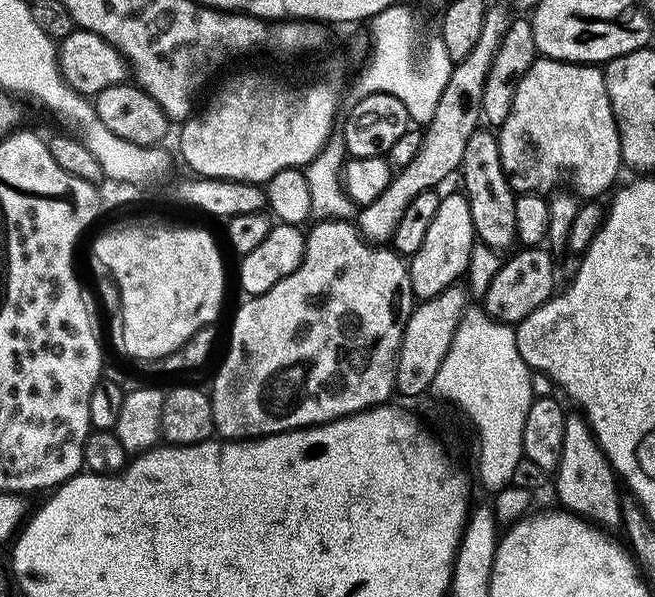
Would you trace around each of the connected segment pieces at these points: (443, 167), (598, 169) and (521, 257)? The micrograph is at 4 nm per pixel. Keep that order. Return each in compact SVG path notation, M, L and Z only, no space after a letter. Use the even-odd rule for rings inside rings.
M488 4L486 22L482 22L482 34L474 45L474 50L466 54L466 58L455 61L450 74L450 82L446 82L446 90L442 90L442 98L438 98L438 106L434 110L434 118L423 129L420 149L406 162L404 168L393 175L391 182L374 202L361 207L358 227L365 240L384 246L392 239L392 232L398 230L398 222L406 212L406 206L418 198L418 194L439 189L440 183L461 167L463 150L470 136L478 131L482 124L482 86L486 86L486 74L490 70L490 62L494 62L494 54L502 42L502 34L506 34L510 13L500 4Z
M538 58L518 82L518 90L514 90L510 118L499 125L498 139L505 177L516 194L551 193L557 187L555 184L560 176L569 176L572 179L571 191L577 197L600 198L604 191L607 193L617 183L616 175L622 171L619 131L607 96L604 74L599 67L591 64Z
M524 246L519 250L521 252L513 251L513 256L508 256L503 261L501 269L494 275L494 280L490 282L482 299L483 310L493 320L513 326L525 320L534 310L538 310L538 306L551 300L557 291L556 268L552 265L554 257L551 251L544 246Z

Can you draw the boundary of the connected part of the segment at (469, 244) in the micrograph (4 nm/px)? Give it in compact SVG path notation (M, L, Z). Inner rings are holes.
M457 190L449 196L441 195L438 214L434 214L434 223L430 225L426 239L407 261L413 297L425 301L442 294L442 290L453 287L465 275L471 250L477 243L474 222L471 221L471 210L465 193Z

